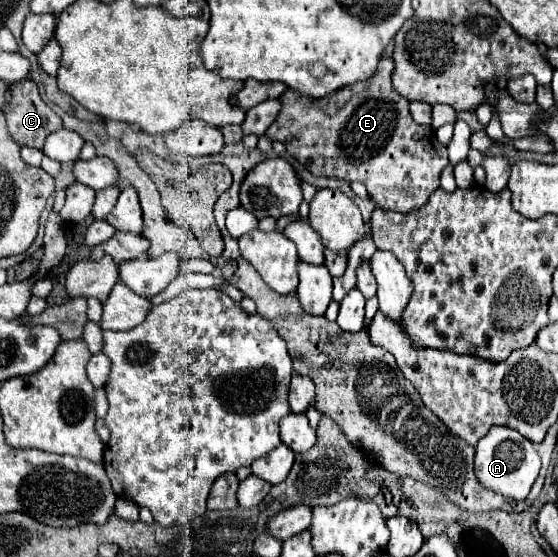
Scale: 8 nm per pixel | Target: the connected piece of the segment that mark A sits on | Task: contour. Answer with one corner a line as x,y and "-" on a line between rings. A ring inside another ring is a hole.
492,427
476,445
474,473
478,483
512,501
524,501
530,495
538,471
540,471
540,455
534,443
518,435
518,431
510,431
508,427

